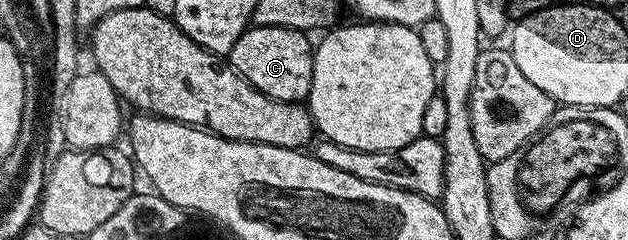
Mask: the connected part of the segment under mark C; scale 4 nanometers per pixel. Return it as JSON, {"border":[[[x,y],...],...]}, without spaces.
{"border":[[[252,25],[234,41],[226,59],[251,87],[266,93],[266,97],[283,103],[300,103],[307,100],[312,84],[314,43],[308,39],[311,38],[302,31]]]}

